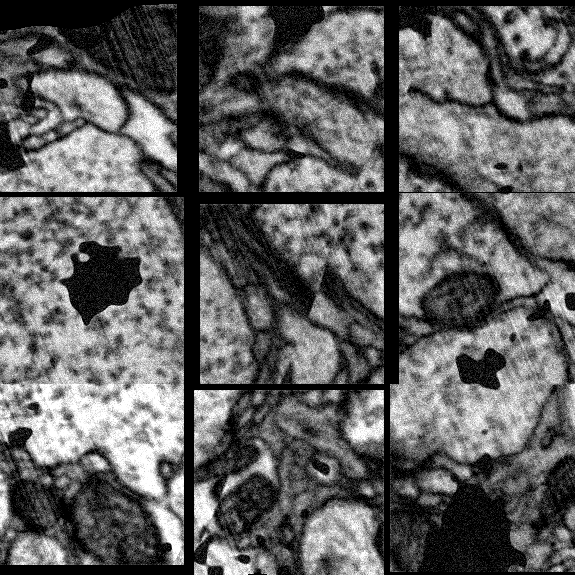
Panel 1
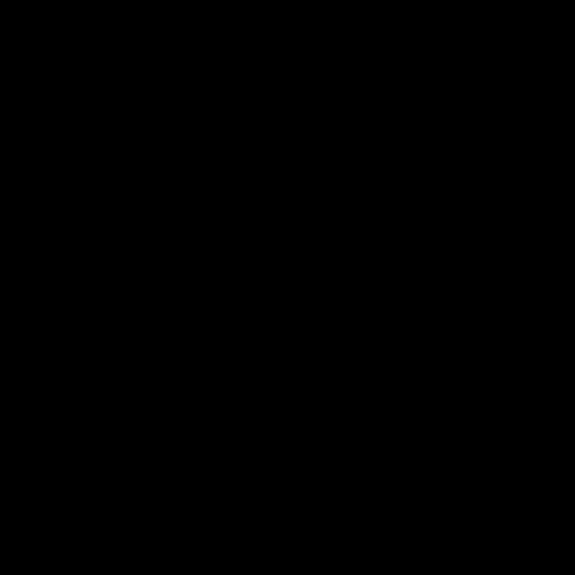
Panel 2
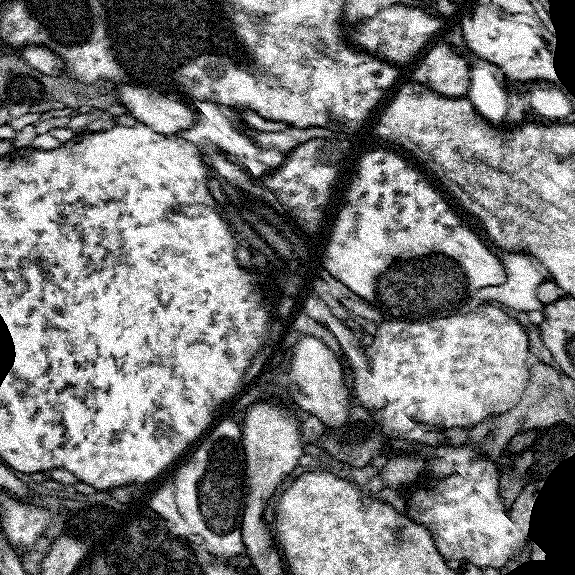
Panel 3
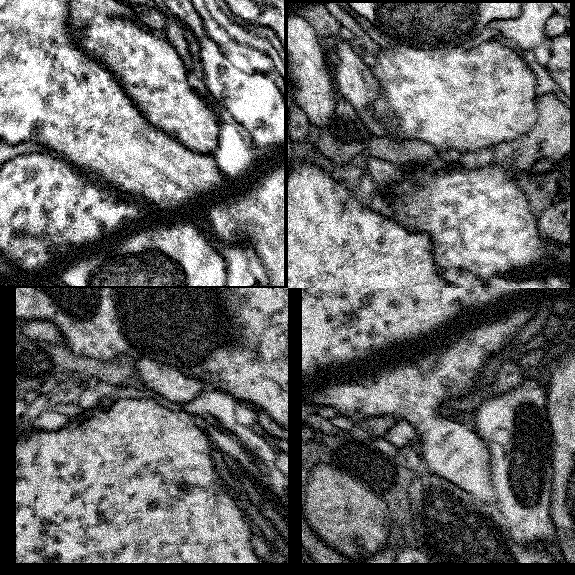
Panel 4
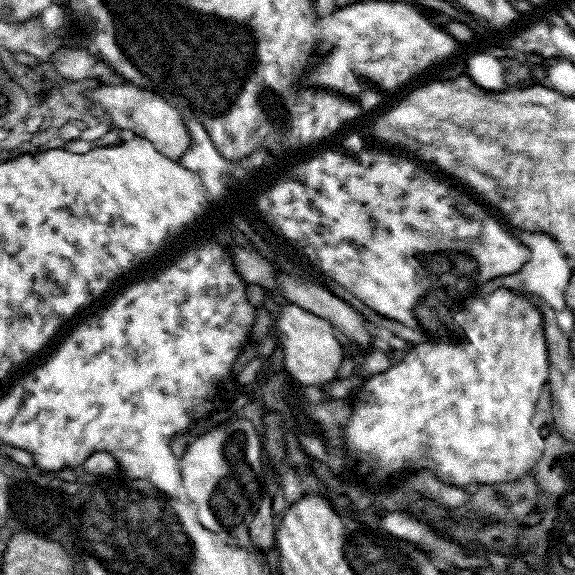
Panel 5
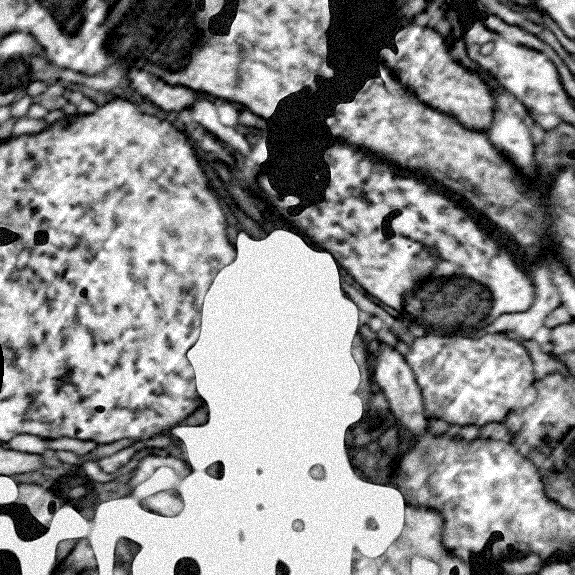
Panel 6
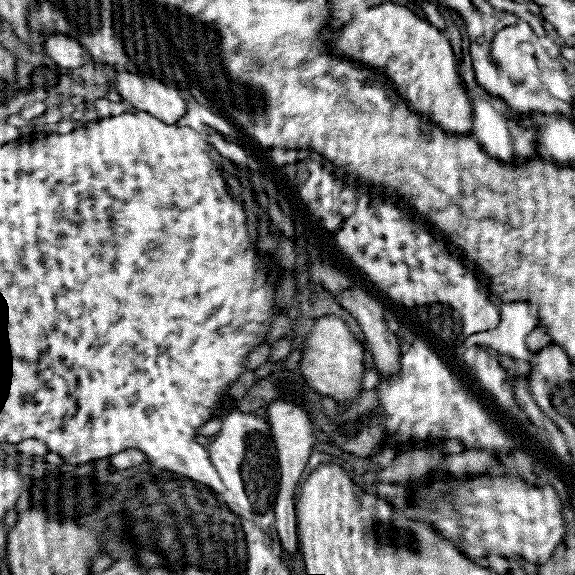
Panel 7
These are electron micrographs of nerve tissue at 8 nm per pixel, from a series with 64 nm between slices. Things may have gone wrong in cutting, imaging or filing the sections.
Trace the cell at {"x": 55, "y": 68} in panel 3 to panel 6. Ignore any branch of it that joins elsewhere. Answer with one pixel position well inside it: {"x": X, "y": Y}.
{"x": 14, "y": 44}

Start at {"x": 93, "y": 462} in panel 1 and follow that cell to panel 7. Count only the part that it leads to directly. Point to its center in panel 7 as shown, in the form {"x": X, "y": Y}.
{"x": 127, "y": 458}

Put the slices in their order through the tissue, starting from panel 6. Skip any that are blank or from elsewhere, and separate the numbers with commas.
6, 4, 3, 7, 5, 1

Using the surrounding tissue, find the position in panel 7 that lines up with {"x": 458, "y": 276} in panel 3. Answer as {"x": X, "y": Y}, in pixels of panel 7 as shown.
{"x": 458, "y": 321}

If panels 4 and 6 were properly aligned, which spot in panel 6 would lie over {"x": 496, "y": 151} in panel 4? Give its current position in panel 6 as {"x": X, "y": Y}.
{"x": 500, "y": 432}

